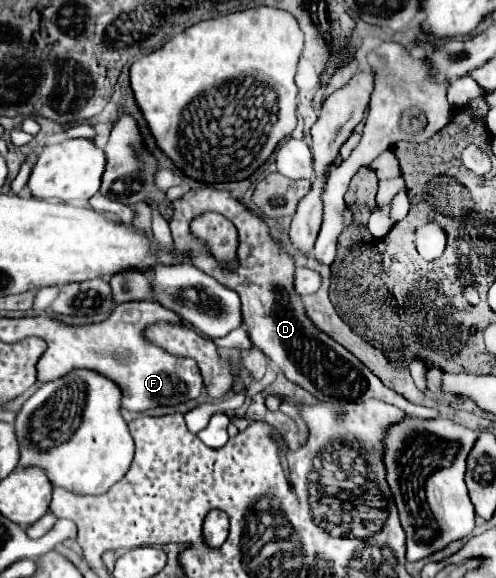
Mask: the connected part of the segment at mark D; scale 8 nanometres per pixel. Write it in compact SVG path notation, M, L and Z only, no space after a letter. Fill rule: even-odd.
M201 187L191 189L183 197L173 201L173 217L169 221L171 233L175 239L175 247L179 253L187 257L195 267L215 277L221 285L233 289L241 297L241 315L251 337L251 343L261 349L283 373L289 381L297 383L305 391L309 391L319 401L327 403L351 403L351 401L367 401L379 399L389 405L399 407L411 417L437 417L435 409L427 409L421 405L409 403L403 395L387 389L377 375L373 375L349 349L321 331L307 315L301 295L295 293L295 259L283 249L283 245L271 235L267 221L261 215L255 215L245 203L231 197L225 189ZM205 211L217 211L225 215L239 231L239 269L225 271L221 269L213 257L203 249L199 241L193 241L189 235L189 221Z

